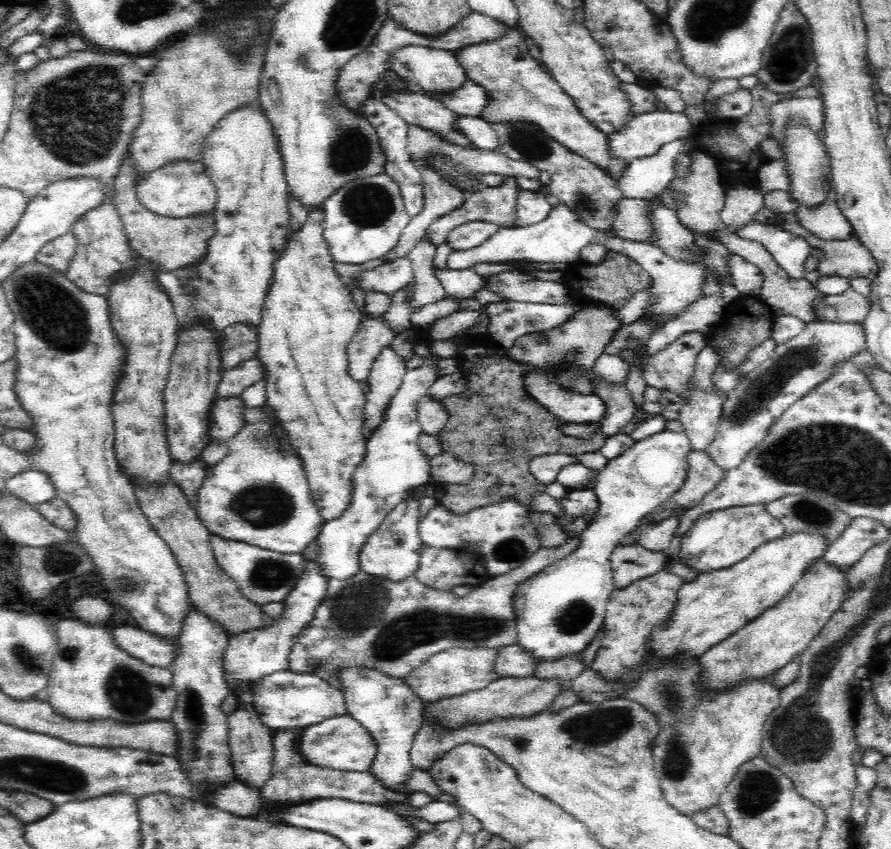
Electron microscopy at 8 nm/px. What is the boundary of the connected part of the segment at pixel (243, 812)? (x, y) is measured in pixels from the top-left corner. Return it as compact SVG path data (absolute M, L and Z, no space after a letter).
M236 780L228 788L220 790L216 808L221 808L240 817L251 817L259 809L259 792L260 790L251 790L251 788L242 786L239 780Z

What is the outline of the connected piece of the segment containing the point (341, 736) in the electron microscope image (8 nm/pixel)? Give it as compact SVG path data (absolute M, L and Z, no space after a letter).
M342 714L303 729L302 734L293 738L294 753L302 759L304 765L324 770L340 772L366 772L376 756L376 744L373 738L351 715Z

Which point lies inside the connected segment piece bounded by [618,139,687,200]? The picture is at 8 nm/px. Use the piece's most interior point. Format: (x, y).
(648, 176)

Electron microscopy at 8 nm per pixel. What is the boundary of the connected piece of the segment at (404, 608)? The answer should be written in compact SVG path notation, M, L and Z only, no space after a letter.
M567 537L559 545L544 545L534 556L523 562L514 570L496 575L488 582L474 587L474 590L458 598L447 592L436 592L418 582L416 578L408 578L400 584L392 584L381 578L374 578L364 574L363 571L358 576L350 580L330 580L327 584L326 594L315 606L313 615L306 621L301 629L291 636L289 644L289 654L285 670L294 674L313 674L318 679L328 682L334 691L338 693L347 692L345 680L340 677L344 670L369 670L377 672L390 679L403 680L411 672L414 672L420 665L435 652L440 652L452 647L503 647L512 645L517 637L516 615L516 592L520 584L525 584L532 576L541 574L553 564L572 556L582 548L582 537Z

